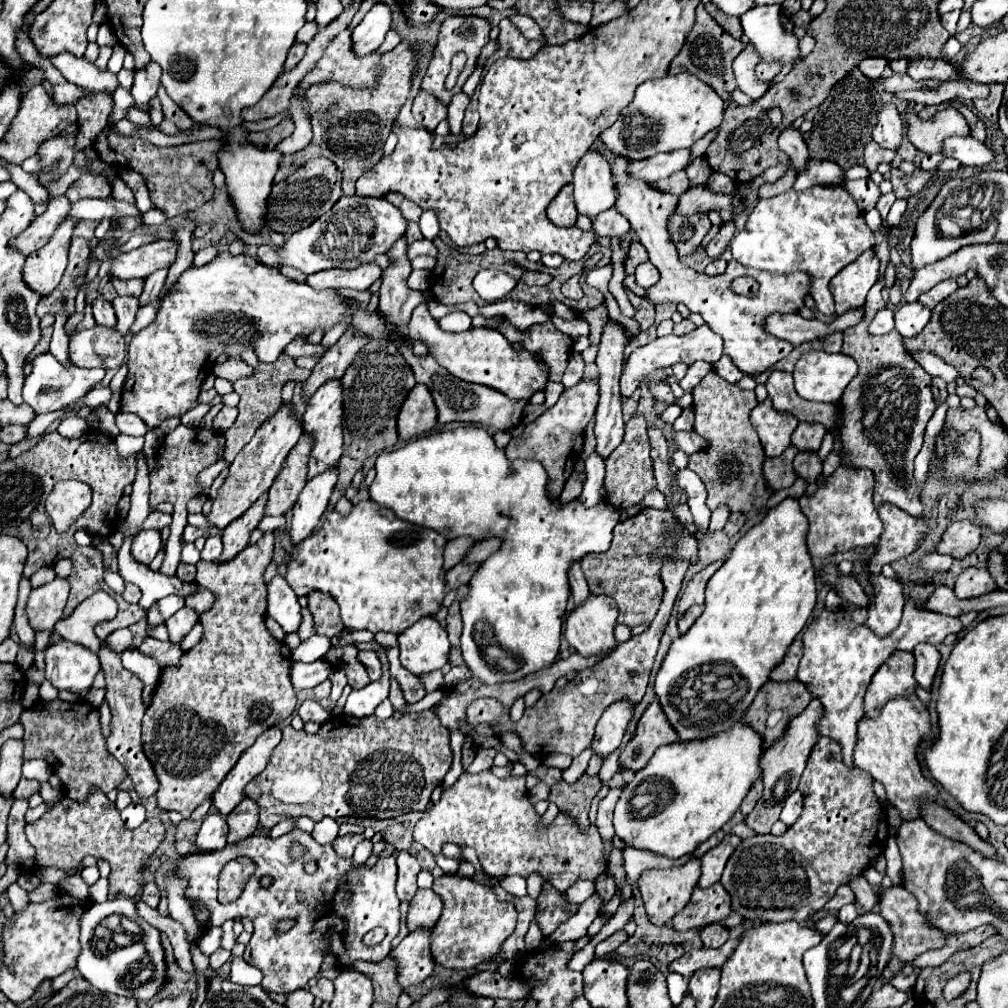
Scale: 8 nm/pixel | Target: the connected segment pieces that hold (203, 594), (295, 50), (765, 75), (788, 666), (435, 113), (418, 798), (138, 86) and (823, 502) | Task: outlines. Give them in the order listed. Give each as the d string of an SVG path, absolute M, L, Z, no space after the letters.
M198 585L198 593L186 599L186 605L188 607L194 607L194 611L198 615L202 615L204 611L208 611L208 607L212 607L212 603L214 603L214 595L208 589L200 587L200 585Z
M296 43L296 45L288 51L288 57L286 57L286 63L284 63L284 71L294 69L294 67L300 63L300 59L304 57L304 51L306 51L306 45Z
M762 63L762 67L756 67L756 75L760 81L772 81L776 75L780 73L780 65L778 63Z
M798 637L790 645L790 649L788 649L784 661L780 663L780 667L776 667L776 671L772 671L772 679L774 681L794 681L800 659L802 659L802 639Z
M420 89L418 95L414 97L414 103L412 103L412 115L420 125L424 125L424 129L434 131L436 125L442 119L446 119L448 107L440 99L436 99L434 95Z
M432 711L406 713L402 717L390 717L386 721L376 717L350 717L332 715L320 725L320 731L310 735L304 729L294 731L292 725L282 727L282 741L274 749L266 769L252 779L244 797L252 799L260 807L260 825L272 829L278 821L288 817L310 817L314 823L322 817L370 817L392 819L410 811L426 811L430 795L436 785L442 783L452 763L448 729Z
M152 61L144 69L134 73L132 95L134 95L140 109L148 111L148 101L156 95L158 87L160 87L160 65L158 63Z
M838 467L834 475L828 477L826 485L820 487L812 497L800 497L800 509L808 519L806 545L814 557L824 558L828 555L845 552L855 548L866 548L876 543L882 533L880 517L872 501L874 475L868 469L844 469Z

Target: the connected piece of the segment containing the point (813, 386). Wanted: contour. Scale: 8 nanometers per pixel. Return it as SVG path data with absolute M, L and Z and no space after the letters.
M808 351L794 367L796 393L806 401L836 403L850 379L856 375L856 361L844 353Z

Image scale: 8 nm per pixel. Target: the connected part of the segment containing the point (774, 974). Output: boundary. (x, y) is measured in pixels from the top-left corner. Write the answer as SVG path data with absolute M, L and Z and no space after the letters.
M744 921L742 927L744 933L740 935L738 947L722 965L720 991L714 1007L720 1007L720 1003L728 1003L728 995L736 995L736 991L742 991L744 987L756 987L756 983L780 983L780 987L796 987L800 995L810 995L808 979L800 959L806 949L820 943L822 935L816 929L800 925L796 921L762 923L762 925Z

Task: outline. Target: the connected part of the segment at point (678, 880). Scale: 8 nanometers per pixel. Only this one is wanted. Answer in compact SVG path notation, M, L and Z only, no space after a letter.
M690 859L686 865L682 867L670 867L670 869L648 869L640 875L638 879L638 889L642 893L642 901L648 913L648 919L654 925L668 925L668 921L682 911L692 895L692 889L696 887L700 877L700 861L698 859Z

